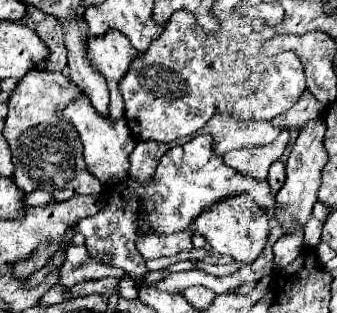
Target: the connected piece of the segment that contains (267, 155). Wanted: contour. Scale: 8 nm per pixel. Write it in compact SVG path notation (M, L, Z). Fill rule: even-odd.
M282 130L280 136L266 146L258 146L258 148L240 148L240 150L232 150L228 154L224 154L224 164L240 170L242 174L256 178L256 180L264 180L268 174L268 168L274 160L278 160L284 154L284 148L288 144L288 130Z

